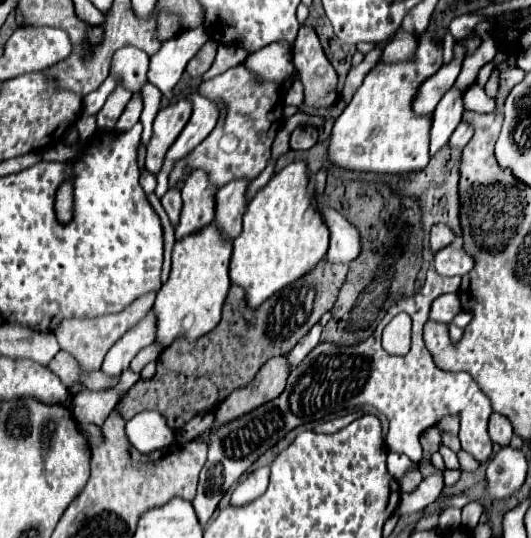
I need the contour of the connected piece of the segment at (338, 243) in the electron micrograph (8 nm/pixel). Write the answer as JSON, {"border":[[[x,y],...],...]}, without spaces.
{"border":[[[323,205],[321,213],[331,231],[327,261],[351,263],[353,259],[357,259],[361,253],[361,241],[359,241],[359,231],[355,229],[355,225],[351,225],[351,221],[347,221],[341,213],[333,211],[329,205]]]}

